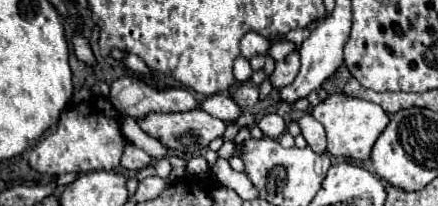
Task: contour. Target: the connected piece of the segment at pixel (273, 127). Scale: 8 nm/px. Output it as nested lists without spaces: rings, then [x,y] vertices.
[[[270,113],[270,115],[264,115],[260,121],[258,121],[258,127],[264,131],[266,137],[280,137],[280,133],[284,133],[286,129],[286,123],[284,119],[276,113]]]

